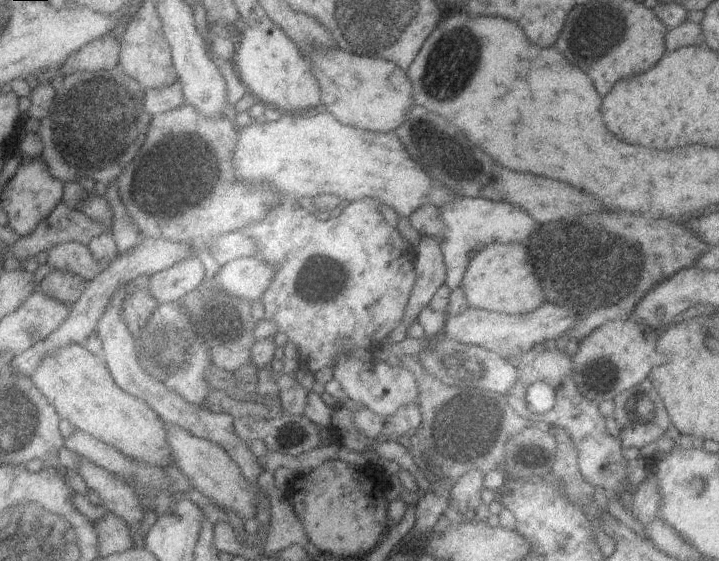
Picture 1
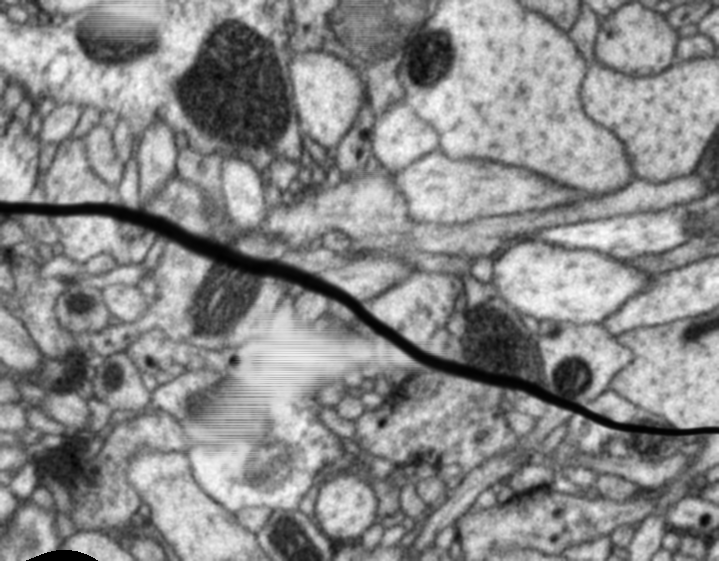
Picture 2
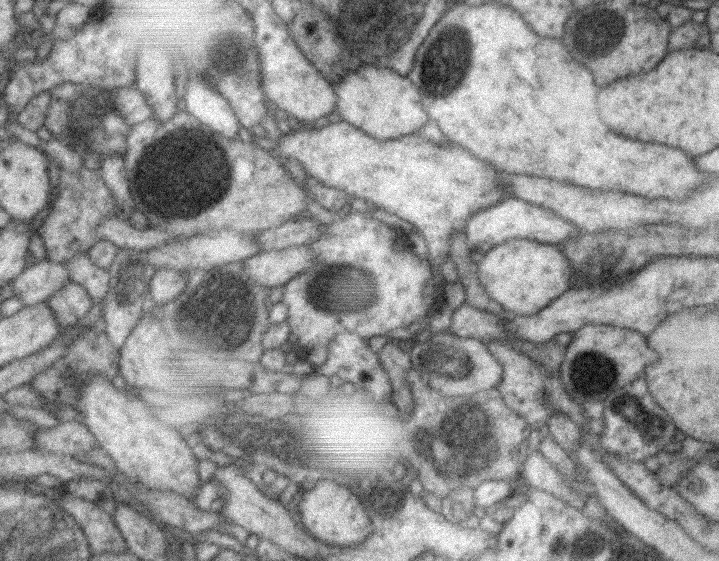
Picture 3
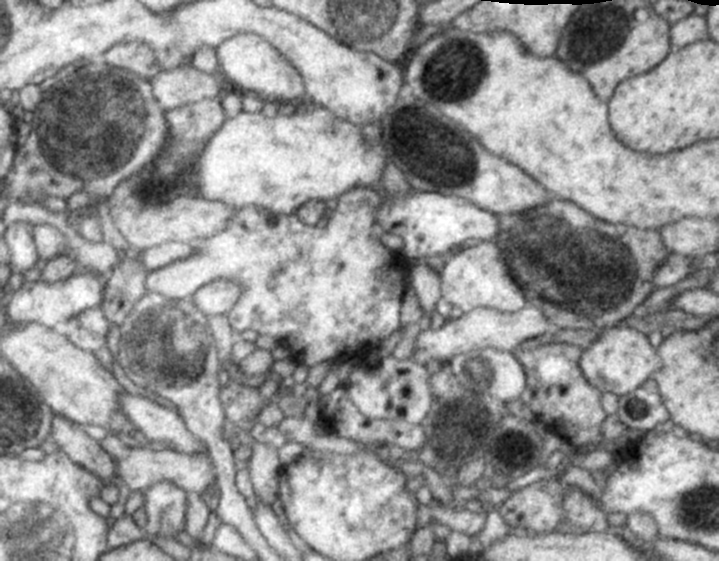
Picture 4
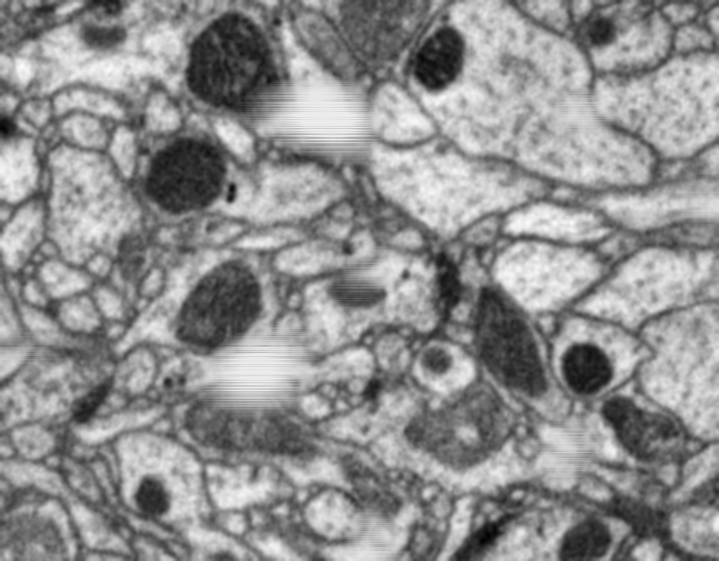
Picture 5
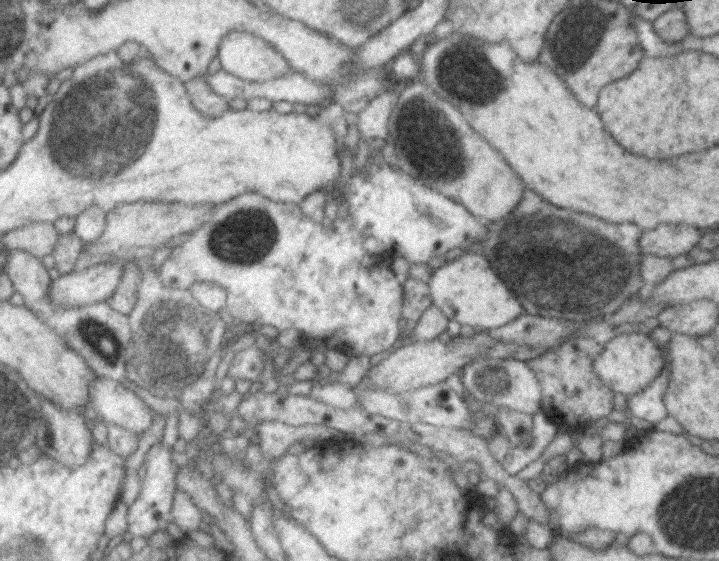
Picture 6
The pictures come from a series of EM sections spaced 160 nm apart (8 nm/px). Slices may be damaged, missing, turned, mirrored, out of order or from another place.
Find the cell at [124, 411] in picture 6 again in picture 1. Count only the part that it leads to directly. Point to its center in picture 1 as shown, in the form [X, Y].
[209, 467]

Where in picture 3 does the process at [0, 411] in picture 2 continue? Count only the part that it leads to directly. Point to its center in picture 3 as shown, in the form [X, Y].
[66, 438]

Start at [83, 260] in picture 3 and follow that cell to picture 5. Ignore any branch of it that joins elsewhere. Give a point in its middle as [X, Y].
[111, 304]

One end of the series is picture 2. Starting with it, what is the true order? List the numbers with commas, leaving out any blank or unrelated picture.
2, 5, 3, 1, 4, 6

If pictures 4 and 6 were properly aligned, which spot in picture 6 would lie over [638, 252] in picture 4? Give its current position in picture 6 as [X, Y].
[644, 249]

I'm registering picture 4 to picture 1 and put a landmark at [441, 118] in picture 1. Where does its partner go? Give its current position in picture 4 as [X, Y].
[437, 119]

